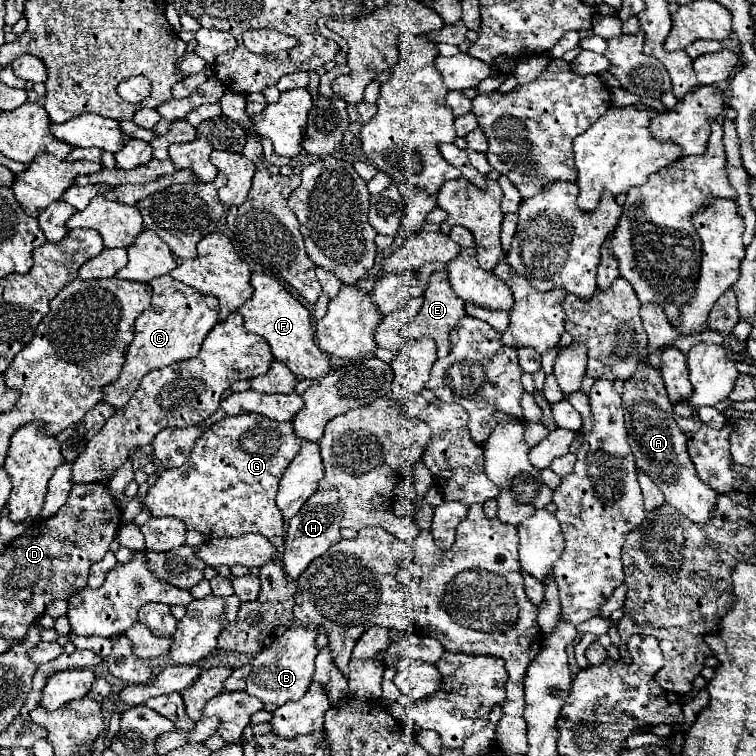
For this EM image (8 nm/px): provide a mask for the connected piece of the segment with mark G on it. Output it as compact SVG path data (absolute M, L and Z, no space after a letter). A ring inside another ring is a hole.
M240 414L226 416L224 420L212 424L196 442L188 462L174 470L164 470L154 486L150 486L144 506L152 516L176 516L188 530L200 532L204 538L222 536L242 536L246 532L262 534L274 546L274 562L282 560L284 554L284 518L276 506L276 490L282 472L300 452L300 440L294 436L292 422L276 422L260 414Z

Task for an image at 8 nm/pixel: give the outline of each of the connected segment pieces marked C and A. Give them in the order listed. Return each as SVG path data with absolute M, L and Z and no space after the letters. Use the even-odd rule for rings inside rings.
M164 274L152 280L152 304L148 312L144 312L134 322L134 340L126 348L124 366L120 370L118 380L104 386L104 402L122 408L130 396L136 392L140 380L154 368L164 368L172 362L190 360L198 354L202 340L206 334L218 324L218 300L208 294L200 294L198 290L174 280L170 274Z
M638 364L638 370L632 378L624 382L624 414L626 414L626 430L632 454L636 458L636 466L652 478L652 482L664 492L668 504L672 504L680 514L696 524L708 524L716 516L716 500L718 492L708 488L696 476L696 468L686 452L686 436L680 432L674 422L674 404L668 400L664 392L662 376L650 364Z

